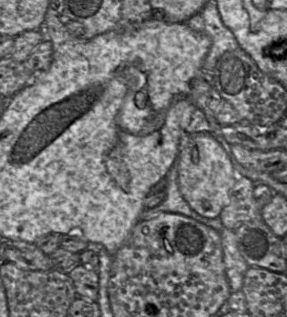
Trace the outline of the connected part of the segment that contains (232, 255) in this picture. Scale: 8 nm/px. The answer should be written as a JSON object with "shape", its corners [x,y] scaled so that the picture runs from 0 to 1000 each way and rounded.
{"shape":[[[777,719],[767,732],[777,785],[777,823],[794,893],[808,921],[840,918],[854,861],[868,836],[843,811],[822,741],[812,726]]]}

